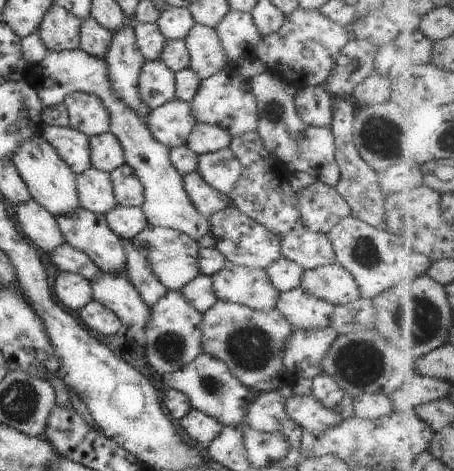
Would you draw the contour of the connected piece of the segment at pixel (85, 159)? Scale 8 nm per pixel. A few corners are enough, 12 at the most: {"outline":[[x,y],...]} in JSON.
{"outline":[[42,125],[42,137],[76,175],[92,166],[89,137]]}

